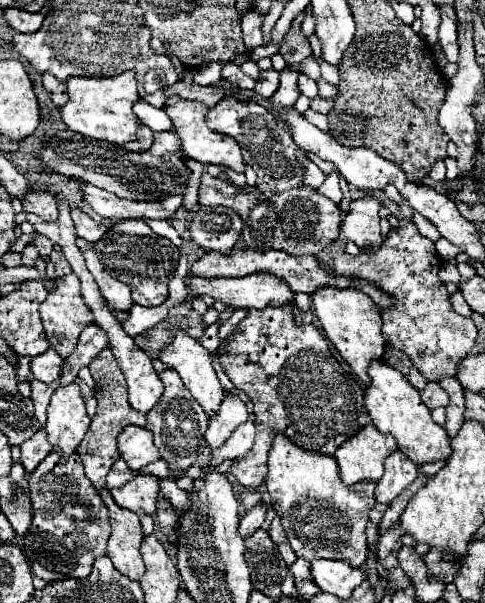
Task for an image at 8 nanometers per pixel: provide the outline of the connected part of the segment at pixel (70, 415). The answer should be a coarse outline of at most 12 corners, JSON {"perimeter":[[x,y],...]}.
{"perimeter":[[76,383],[54,391],[48,441],[70,457],[90,427]]}

